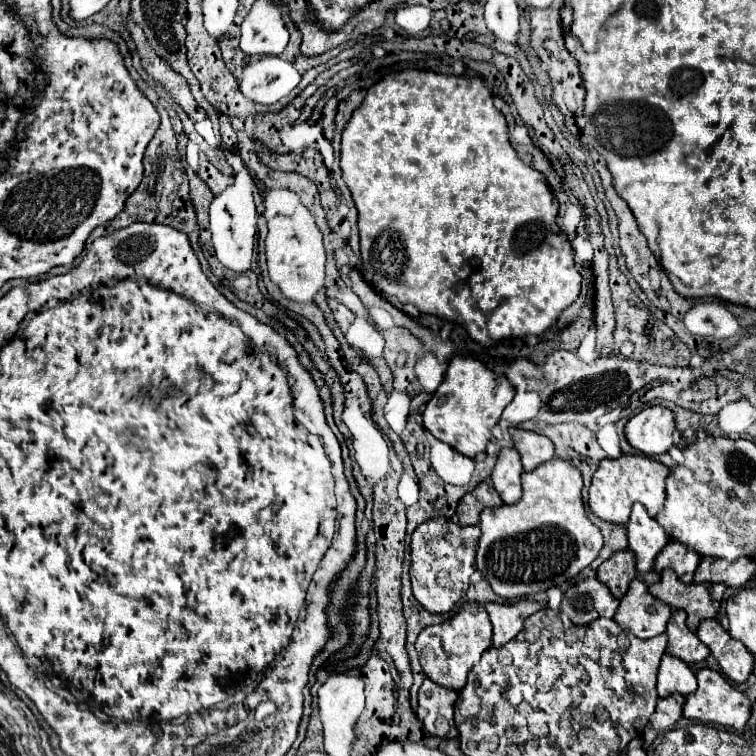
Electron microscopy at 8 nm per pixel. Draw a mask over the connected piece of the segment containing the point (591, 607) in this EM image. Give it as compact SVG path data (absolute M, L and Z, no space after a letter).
M586 578L580 584L568 588L562 598L560 610L570 616L574 624L590 624L596 618L612 618L618 608L618 600L610 594L608 586L598 578Z

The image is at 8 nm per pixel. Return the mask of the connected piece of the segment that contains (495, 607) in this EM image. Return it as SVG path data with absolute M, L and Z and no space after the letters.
M520 600L516 604L484 604L490 622L492 622L492 648L496 646L504 646L506 642L510 642L512 638L516 638L516 634L520 634L524 620L528 616L532 616L534 612L538 612L542 606L546 604L538 604L538 602L526 602Z

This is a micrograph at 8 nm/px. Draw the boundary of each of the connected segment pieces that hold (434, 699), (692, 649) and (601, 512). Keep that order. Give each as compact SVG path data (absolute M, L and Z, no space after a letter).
M424 678L424 684L418 692L418 704L426 710L422 724L430 734L440 738L458 738L458 728L454 724L456 698L456 690L444 690L436 686L430 678Z
M684 610L672 612L672 618L668 620L668 626L666 626L666 636L668 636L666 652L682 658L682 662L686 662L686 664L702 662L710 654L708 646L704 646L696 638L696 634L686 628L686 612Z
M622 454L616 460L602 460L590 484L590 498L588 498L590 510L606 522L626 524L632 504L640 502L646 506L648 514L654 518L662 510L666 500L664 478L668 476L668 472L670 470L662 462L642 454Z

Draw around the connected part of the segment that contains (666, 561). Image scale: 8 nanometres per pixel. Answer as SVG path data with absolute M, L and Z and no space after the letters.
M668 542L664 550L656 556L654 570L662 572L664 568L672 568L684 584L690 584L698 562L700 562L700 556L696 552L688 550L680 542Z

